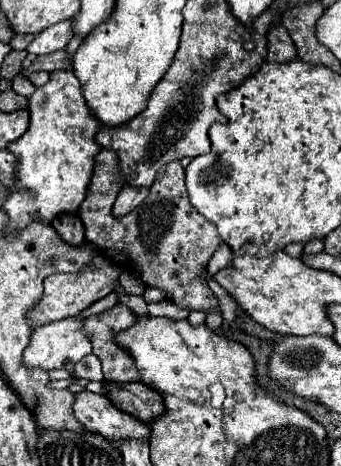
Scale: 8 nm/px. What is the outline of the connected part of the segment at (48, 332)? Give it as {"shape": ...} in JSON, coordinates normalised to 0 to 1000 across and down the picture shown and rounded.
{"shape":[[[182,682],[182,687],[158,687],[147,695],[111,700],[94,712],[94,730],[82,738],[82,747],[70,751],[70,781],[82,790],[129,790],[129,794],[152,794],[152,790],[194,790],[211,798],[217,781],[246,768],[252,760],[270,755],[264,730],[252,730],[252,712],[240,712],[240,691],[246,682]]]}

